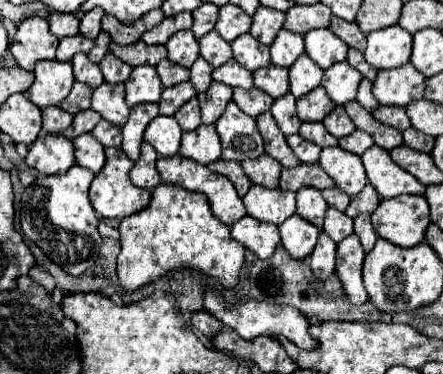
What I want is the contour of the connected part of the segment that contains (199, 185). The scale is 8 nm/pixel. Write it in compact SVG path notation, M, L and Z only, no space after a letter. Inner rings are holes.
M176 155L176 157L160 157L158 163L156 163L156 169L158 169L158 173L160 173L162 183L174 185L174 187L182 187L182 189L186 189L186 191L204 193L204 195L208 197L208 203L210 203L212 213L214 213L224 225L234 225L236 221L240 221L240 219L246 215L244 203L242 203L242 199L238 197L238 193L234 191L234 185L232 185L224 175L218 175L218 173L210 171L206 165L200 165L200 163L194 163L192 159L186 159L186 157L182 157L182 155Z

